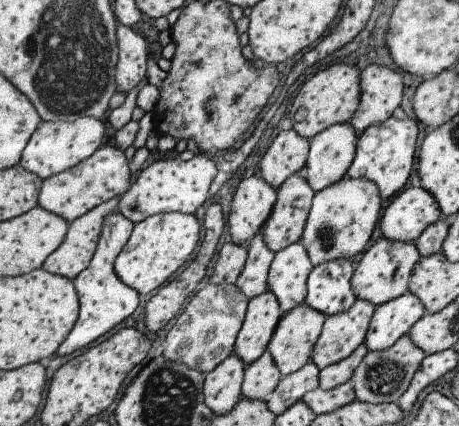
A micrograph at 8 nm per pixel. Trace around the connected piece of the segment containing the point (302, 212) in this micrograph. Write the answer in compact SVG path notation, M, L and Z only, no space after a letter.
M298 174L291 175L277 189L276 203L261 231L274 253L301 241L314 194L310 184Z

